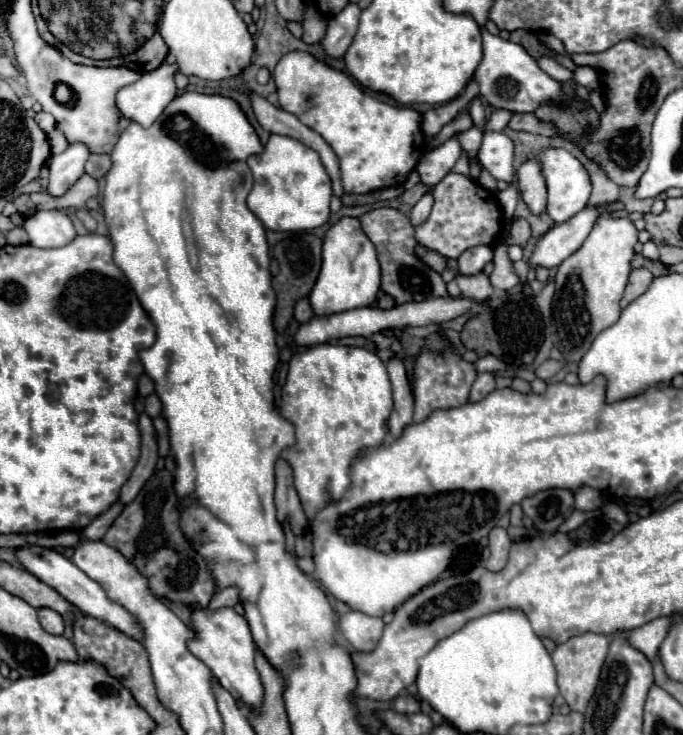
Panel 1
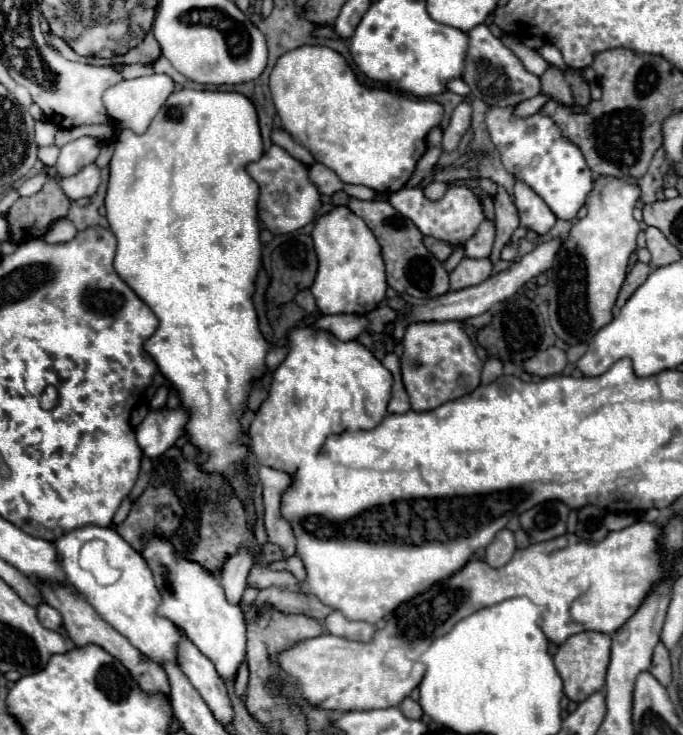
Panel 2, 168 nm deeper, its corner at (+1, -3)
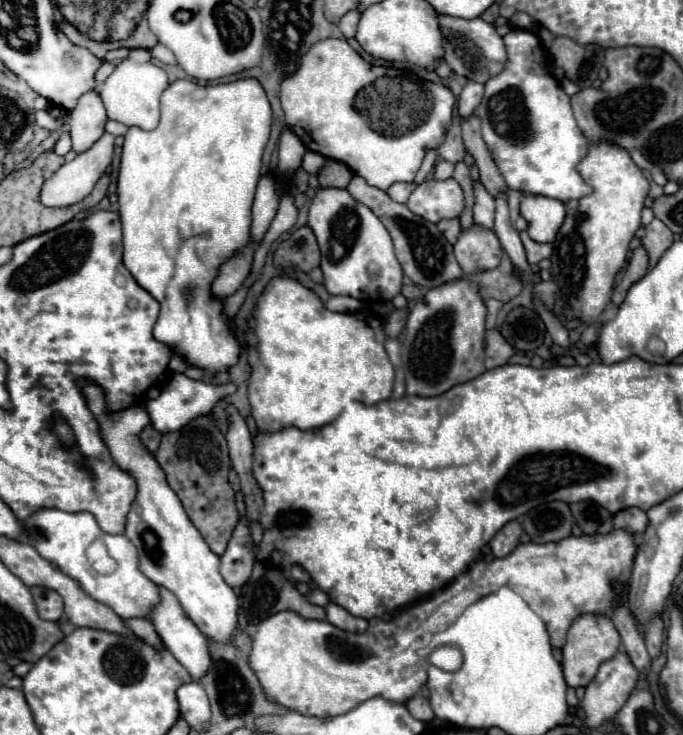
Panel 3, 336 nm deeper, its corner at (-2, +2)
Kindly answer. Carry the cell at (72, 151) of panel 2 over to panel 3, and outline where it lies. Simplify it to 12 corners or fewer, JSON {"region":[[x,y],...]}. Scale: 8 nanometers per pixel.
{"region":[[98,91],[84,93],[62,121],[84,153],[108,121]]}

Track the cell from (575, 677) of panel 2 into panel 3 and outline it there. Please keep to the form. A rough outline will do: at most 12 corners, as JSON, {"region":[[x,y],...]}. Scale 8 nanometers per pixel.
{"region":[[608,615],[570,625],[562,669],[570,687],[586,687],[620,649]]}

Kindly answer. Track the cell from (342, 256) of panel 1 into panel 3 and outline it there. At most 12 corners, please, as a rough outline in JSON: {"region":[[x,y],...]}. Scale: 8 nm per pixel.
{"region":[[318,187],[308,225],[332,295],[394,299],[402,267],[382,221]]}

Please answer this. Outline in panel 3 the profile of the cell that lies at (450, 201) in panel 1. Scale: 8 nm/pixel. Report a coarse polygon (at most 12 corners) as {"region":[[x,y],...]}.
{"region":[[452,177],[428,179],[406,205],[426,221],[460,217],[464,193]]}

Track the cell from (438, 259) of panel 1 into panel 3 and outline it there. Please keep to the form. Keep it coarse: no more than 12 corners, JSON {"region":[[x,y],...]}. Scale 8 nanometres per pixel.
{"region":[[442,219],[438,223],[450,243],[462,231],[460,219]]}

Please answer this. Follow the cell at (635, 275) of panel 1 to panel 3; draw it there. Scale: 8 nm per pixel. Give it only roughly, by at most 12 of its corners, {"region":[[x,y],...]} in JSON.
{"region":[[644,247],[632,251],[612,303],[620,305],[638,279],[648,271]]}

